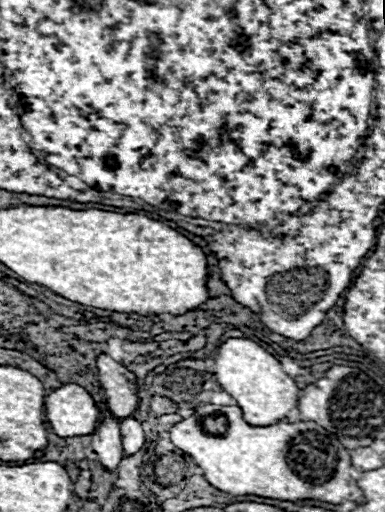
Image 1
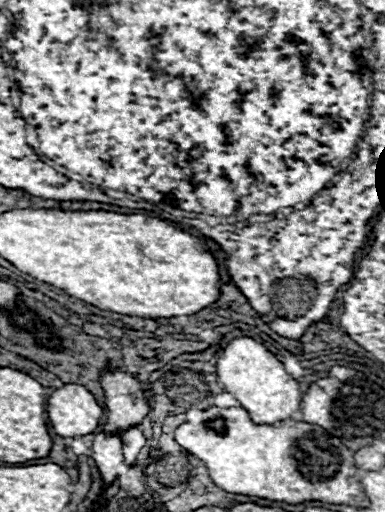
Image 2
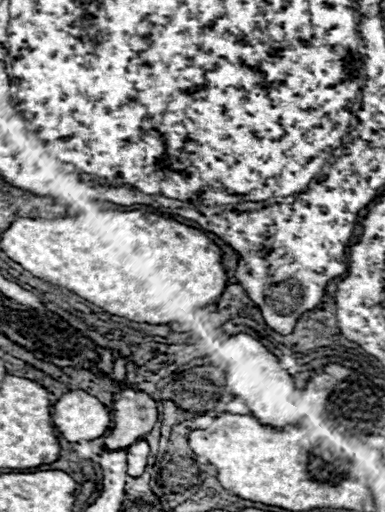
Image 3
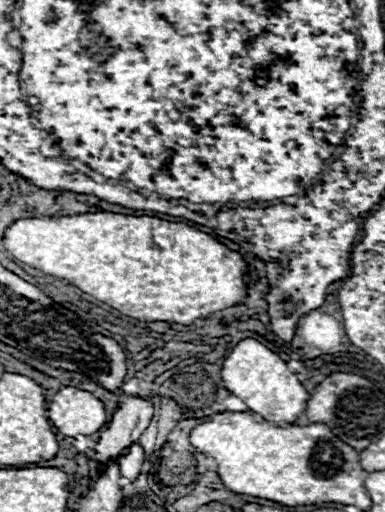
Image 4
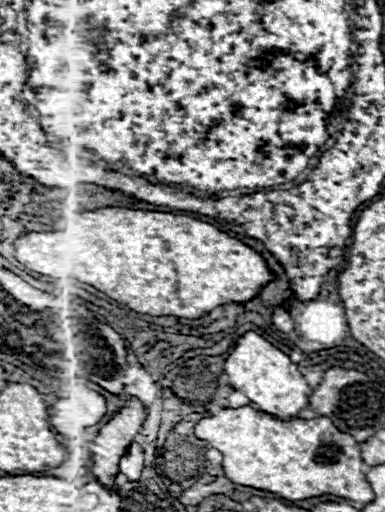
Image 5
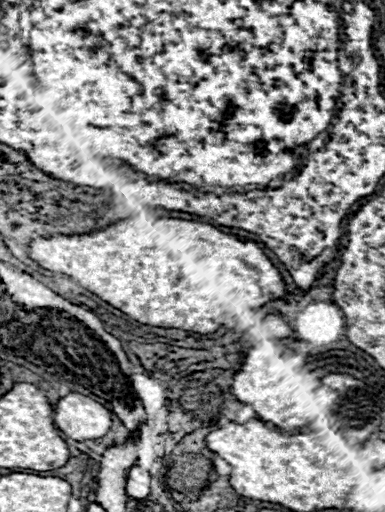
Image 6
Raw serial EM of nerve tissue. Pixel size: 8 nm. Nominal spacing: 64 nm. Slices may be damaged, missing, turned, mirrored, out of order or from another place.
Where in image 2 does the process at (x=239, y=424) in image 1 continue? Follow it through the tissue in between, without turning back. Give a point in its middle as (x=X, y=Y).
(x=289, y=464)

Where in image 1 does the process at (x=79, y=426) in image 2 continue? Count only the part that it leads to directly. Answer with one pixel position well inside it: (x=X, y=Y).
(x=72, y=412)

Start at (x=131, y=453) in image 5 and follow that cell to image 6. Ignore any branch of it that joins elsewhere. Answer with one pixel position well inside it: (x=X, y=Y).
(x=138, y=482)

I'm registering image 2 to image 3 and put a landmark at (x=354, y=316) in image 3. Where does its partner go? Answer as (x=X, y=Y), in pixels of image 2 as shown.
(x=359, y=321)

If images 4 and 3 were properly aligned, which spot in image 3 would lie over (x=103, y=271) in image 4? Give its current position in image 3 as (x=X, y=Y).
(x=109, y=276)

